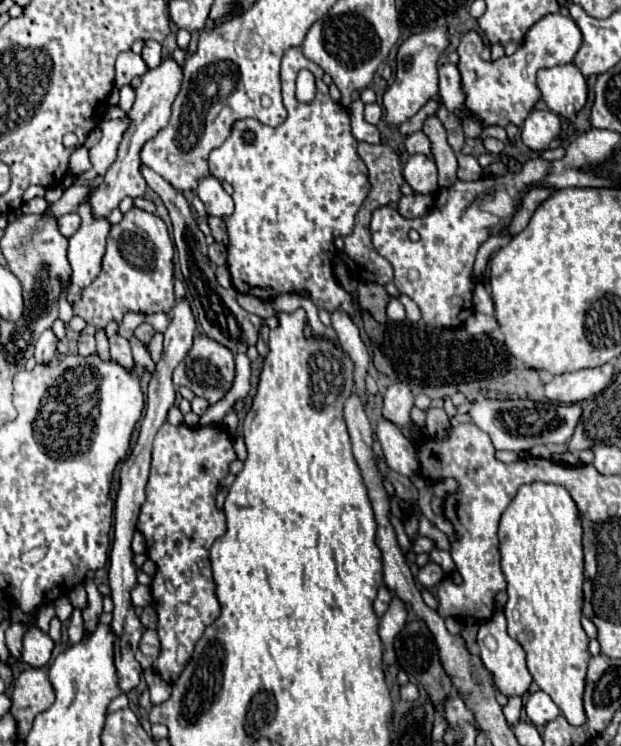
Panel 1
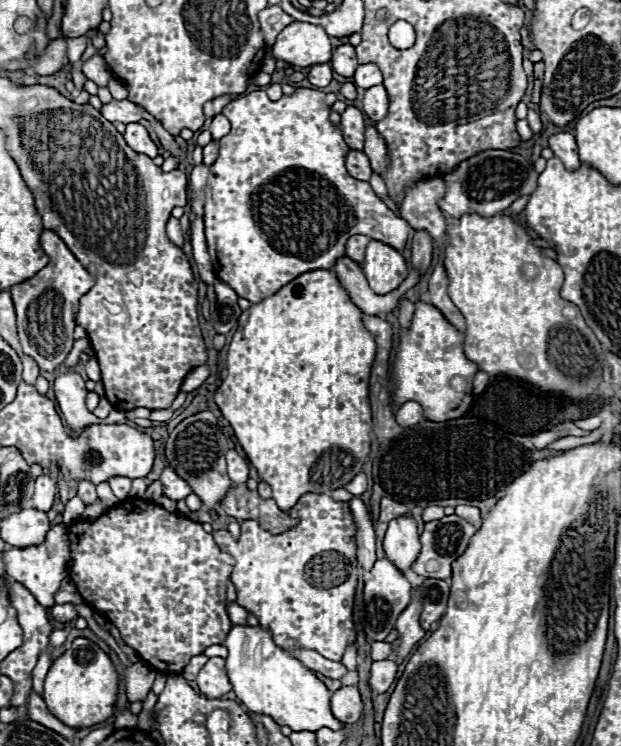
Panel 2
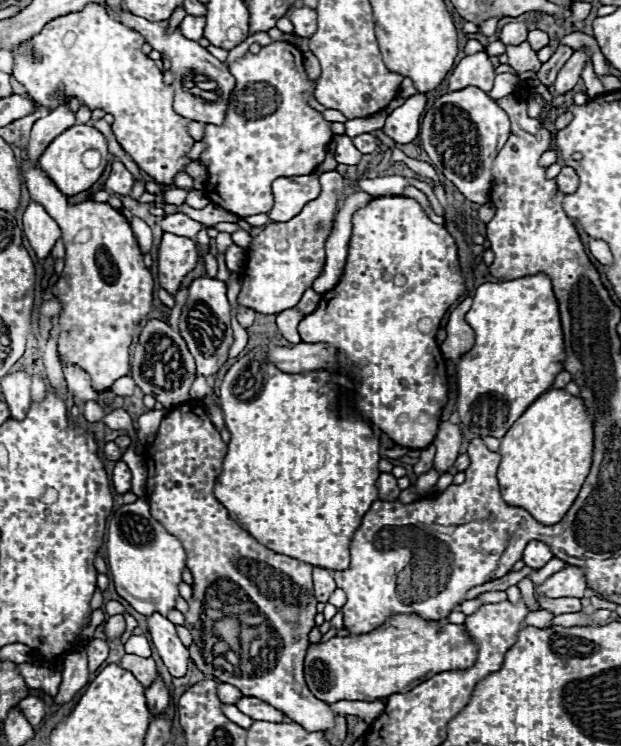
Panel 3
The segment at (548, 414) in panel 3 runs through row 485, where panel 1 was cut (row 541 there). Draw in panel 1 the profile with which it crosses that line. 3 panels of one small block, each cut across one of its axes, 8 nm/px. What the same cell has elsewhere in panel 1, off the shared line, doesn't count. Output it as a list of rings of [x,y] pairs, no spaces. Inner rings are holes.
[[[532,482],[518,488],[518,494],[504,510],[498,526],[502,572],[508,582],[508,602],[504,614],[508,620],[508,634],[520,642],[526,652],[528,670],[566,716],[572,726],[586,722],[582,712],[584,678],[590,660],[588,638],[580,626],[582,616],[582,580],[584,580],[584,552],[582,552],[582,520],[578,508],[564,486]]]

